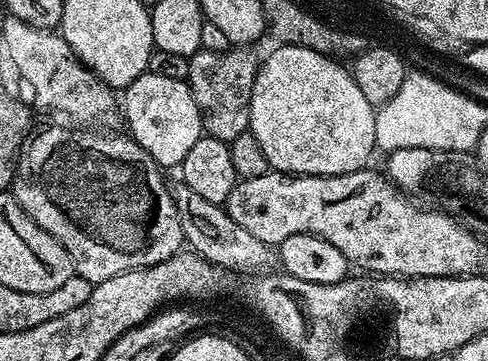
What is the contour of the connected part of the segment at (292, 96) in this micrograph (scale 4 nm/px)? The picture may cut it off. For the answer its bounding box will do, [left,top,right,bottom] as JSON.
[249,45,377,175]

